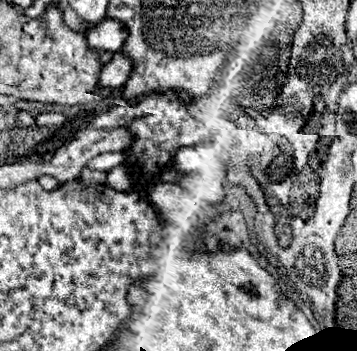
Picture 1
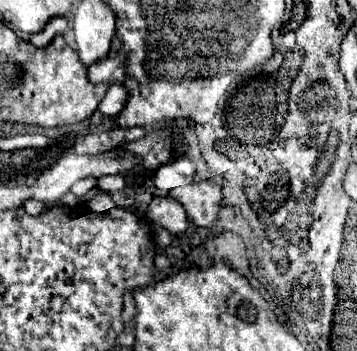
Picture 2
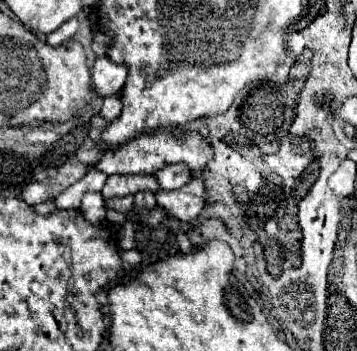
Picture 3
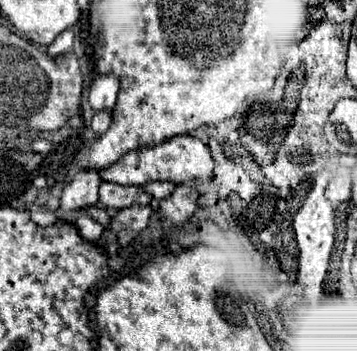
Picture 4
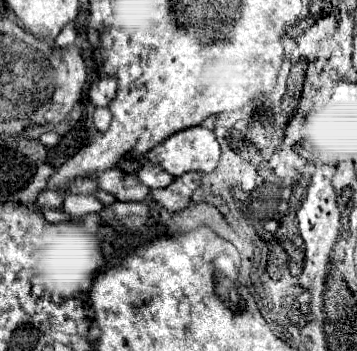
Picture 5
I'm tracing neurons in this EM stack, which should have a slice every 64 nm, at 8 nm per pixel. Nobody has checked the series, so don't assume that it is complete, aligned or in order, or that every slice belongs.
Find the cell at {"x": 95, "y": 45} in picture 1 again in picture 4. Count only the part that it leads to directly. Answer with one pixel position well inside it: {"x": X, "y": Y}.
{"x": 103, "y": 92}

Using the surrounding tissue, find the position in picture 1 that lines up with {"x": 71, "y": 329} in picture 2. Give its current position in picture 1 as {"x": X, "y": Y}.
{"x": 72, "y": 316}

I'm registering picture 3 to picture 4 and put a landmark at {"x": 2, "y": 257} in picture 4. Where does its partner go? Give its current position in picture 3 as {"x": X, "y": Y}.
{"x": 6, "y": 249}

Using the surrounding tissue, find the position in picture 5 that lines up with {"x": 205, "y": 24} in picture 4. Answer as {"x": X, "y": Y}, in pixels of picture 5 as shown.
{"x": 208, "y": 15}

